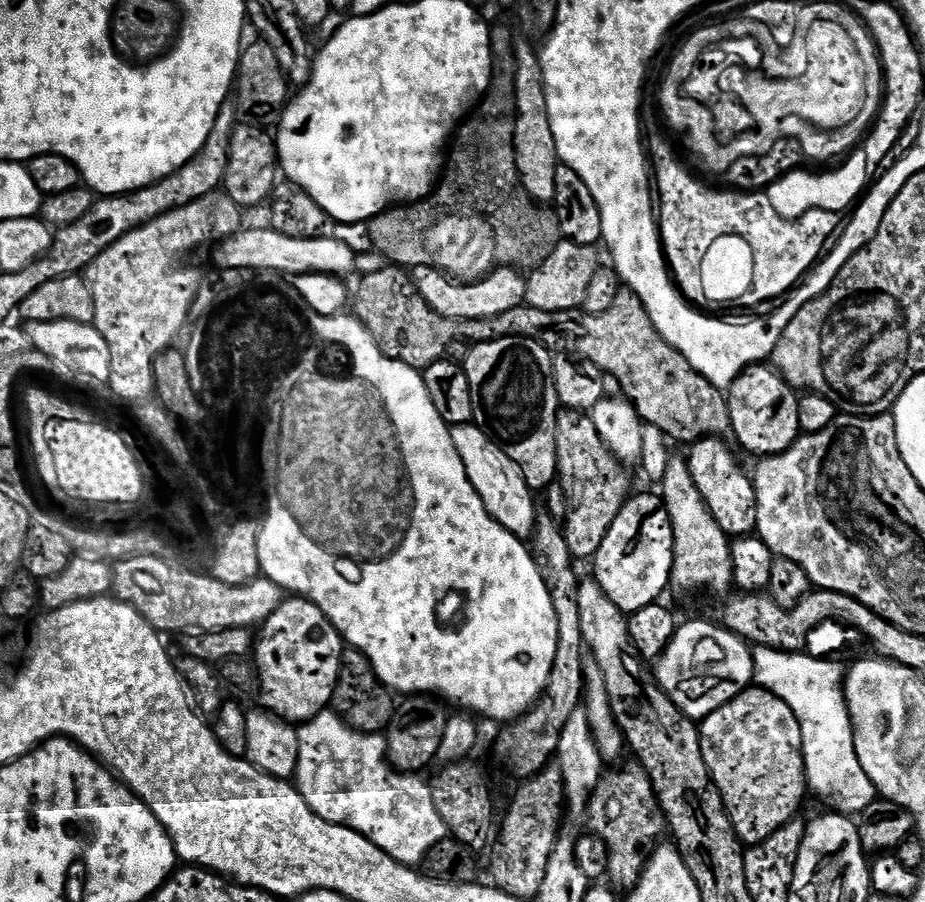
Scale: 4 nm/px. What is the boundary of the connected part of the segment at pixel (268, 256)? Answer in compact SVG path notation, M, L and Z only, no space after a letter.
M264 226L264 228L248 228L236 232L233 236L221 239L219 243L215 245L216 248L216 260L224 268L241 268L244 272L250 272L249 274L283 274L288 278L295 278L301 276L303 272L326 272L329 276L339 276L341 278L347 277L347 272L351 270L356 264L356 256L352 253L352 248L348 244L343 244L340 238L333 238L330 240L307 240L306 238L286 238L286 234L278 234L271 226Z

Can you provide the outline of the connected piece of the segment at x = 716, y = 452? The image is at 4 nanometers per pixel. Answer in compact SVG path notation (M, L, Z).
M705 438L691 445L686 459L690 466L690 474L694 474L694 482L698 491L714 514L714 522L722 526L729 538L751 536L756 532L758 522L758 502L756 501L756 486L751 475L744 473L742 465L736 461L736 456L724 445L720 438Z

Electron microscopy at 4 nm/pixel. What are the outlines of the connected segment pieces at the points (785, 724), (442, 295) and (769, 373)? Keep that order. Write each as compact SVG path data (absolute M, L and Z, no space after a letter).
M750 686L742 694L738 694L730 702L726 702L726 706L714 710L714 714L705 716L703 720L699 721L698 727L702 742L702 758L706 758L706 766L710 770L712 781L716 783L722 794L724 805L730 814L731 823L741 844L745 846L760 844L766 838L770 838L770 834L774 834L782 826L786 826L790 821L797 819L799 812L796 811L799 810L800 803L804 800L804 792L809 791L806 770L804 769L804 752L802 751L802 726L798 726L798 718L794 718L794 710L790 710L790 706L786 706L786 702L782 702L782 698L778 698L772 692L767 692L764 688Z
M414 268L410 275L420 297L438 314L451 320L481 320L504 314L524 303L526 286L525 273L515 268L498 268L483 276L481 280L457 282L438 268Z
M756 362L745 368L740 377L726 388L731 435L736 436L737 442L746 451L753 452L756 458L782 454L790 450L790 446L794 446L794 442L802 435L798 426L800 396L775 368L764 364Z

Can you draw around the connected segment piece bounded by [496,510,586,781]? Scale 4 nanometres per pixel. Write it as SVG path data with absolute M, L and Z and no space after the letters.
M547 510L541 511L536 518L536 531L530 537L530 551L538 566L538 574L542 574L542 582L546 582L546 590L550 590L550 602L554 602L554 614L558 618L558 654L554 654L554 666L550 670L550 682L546 682L544 695L517 720L511 721L500 732L496 740L496 756L521 781L536 776L543 768L553 763L558 742L562 738L562 730L566 730L566 722L570 722L570 714L582 707L584 699L584 666L586 663L586 645L582 638L582 618L578 614L578 590L581 577L576 576L577 565L574 563L570 548L566 546L563 527Z

